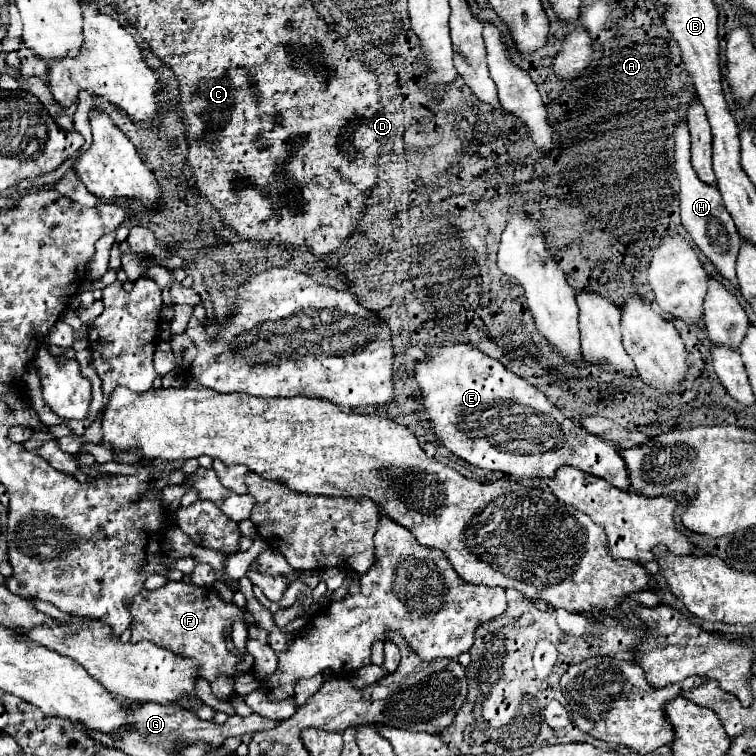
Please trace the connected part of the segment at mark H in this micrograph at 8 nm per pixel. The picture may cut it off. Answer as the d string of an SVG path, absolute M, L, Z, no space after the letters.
M678 120L674 124L672 140L674 140L674 172L680 182L678 196L680 196L682 224L688 230L688 234L692 236L694 244L714 262L714 266L720 270L720 274L738 286L736 276L734 276L734 264L736 264L736 256L738 256L740 236L738 236L732 216L728 214L728 210L722 204L722 196L720 196L718 188L714 184L702 182L690 164L690 132L688 132L686 120Z

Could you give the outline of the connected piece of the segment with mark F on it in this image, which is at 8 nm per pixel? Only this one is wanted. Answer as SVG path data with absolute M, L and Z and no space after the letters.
M168 580L158 590L146 590L134 598L132 602L132 642L150 640L160 648L166 648L178 656L192 658L198 662L200 678L214 682L218 676L238 676L236 664L244 660L242 654L232 654L226 648L226 628L238 620L246 620L246 608L236 606L234 602L222 600L216 592L204 592L204 588L186 584L186 582L172 582Z

